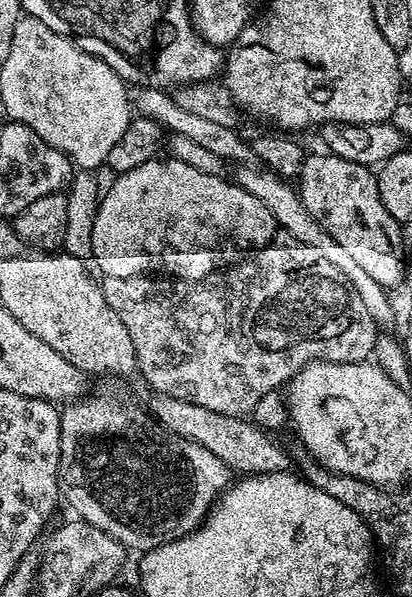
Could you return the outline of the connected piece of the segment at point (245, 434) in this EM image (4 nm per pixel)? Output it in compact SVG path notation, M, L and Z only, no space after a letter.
M154 393L149 397L148 411L157 422L167 427L172 434L208 449L208 453L216 453L216 457L220 457L220 461L224 461L231 472L248 476L291 470L292 459L286 456L285 449L273 443L271 436L249 418L212 413L212 409L204 409L167 395Z

